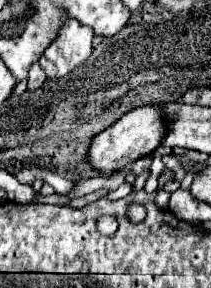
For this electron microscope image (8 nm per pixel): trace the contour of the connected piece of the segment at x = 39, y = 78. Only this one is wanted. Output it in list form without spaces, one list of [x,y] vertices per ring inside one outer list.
[[[36,62],[36,64],[32,64],[30,74],[28,74],[28,92],[38,90],[44,82],[46,82],[46,74],[44,74],[44,72],[42,72],[42,68],[38,66],[38,62]]]

